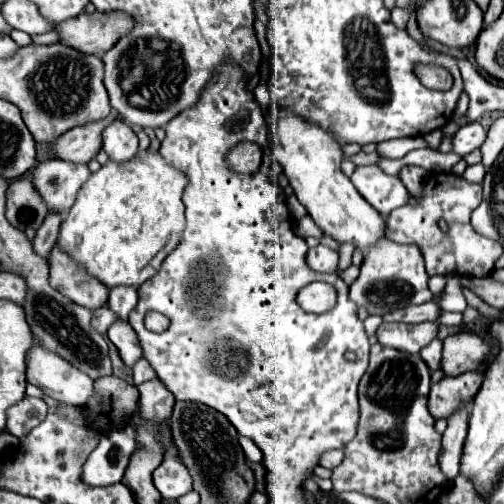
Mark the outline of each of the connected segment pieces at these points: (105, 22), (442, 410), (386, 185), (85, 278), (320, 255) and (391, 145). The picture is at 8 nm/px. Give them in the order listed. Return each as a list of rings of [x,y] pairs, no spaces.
[[[92,12],[58,24],[60,42],[86,54],[108,52],[122,36],[132,32],[134,20],[126,12]]]
[[[464,372],[460,376],[444,376],[432,384],[428,396],[430,414],[438,418],[450,418],[460,406],[468,404],[480,390],[484,376],[480,372]]]
[[[356,166],[352,184],[384,218],[390,210],[406,204],[406,186],[398,180],[398,176],[388,176],[378,166]]]
[[[58,246],[50,252],[50,286],[92,312],[108,302],[108,288],[102,282],[92,280],[92,276],[86,274],[82,266],[74,264]]]
[[[318,244],[316,248],[310,248],[310,250],[308,250],[306,262],[308,262],[310,268],[316,270],[316,272],[336,272],[338,252],[332,250],[332,248],[328,248],[328,246]]]
[[[400,138],[400,140],[386,140],[376,146],[376,152],[382,158],[402,158],[414,148],[430,148],[424,138]]]

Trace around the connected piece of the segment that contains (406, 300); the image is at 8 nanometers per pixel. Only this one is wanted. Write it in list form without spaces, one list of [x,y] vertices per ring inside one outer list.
[[[382,238],[364,256],[364,262],[360,266],[360,276],[350,286],[350,300],[366,308],[368,314],[378,314],[378,316],[384,316],[386,312],[394,312],[398,308],[406,308],[410,304],[424,304],[424,302],[430,302],[432,298],[434,296],[428,290],[424,260],[418,248],[406,246],[406,244],[400,246],[386,238]]]

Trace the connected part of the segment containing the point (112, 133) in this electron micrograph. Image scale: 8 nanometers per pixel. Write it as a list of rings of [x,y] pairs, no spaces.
[[[122,120],[110,124],[102,132],[102,150],[114,162],[128,162],[138,154],[138,136],[130,130],[130,126]]]

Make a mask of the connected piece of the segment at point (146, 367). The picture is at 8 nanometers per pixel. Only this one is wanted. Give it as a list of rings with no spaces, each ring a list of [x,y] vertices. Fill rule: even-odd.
[[[142,358],[140,364],[134,366],[132,370],[134,370],[134,384],[136,384],[136,386],[140,386],[140,384],[144,384],[144,382],[156,378],[156,372],[154,372],[152,366],[148,364],[148,360],[144,360],[144,358]]]

